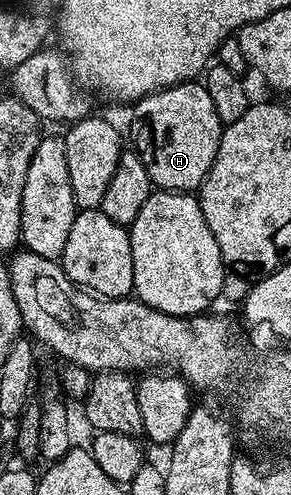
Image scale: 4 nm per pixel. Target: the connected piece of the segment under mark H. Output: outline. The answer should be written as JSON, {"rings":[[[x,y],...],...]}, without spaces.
{"rings":[[[204,83],[173,84],[162,92],[149,93],[132,108],[132,147],[141,155],[154,185],[167,192],[192,193],[200,189],[215,162],[223,127]]]}

